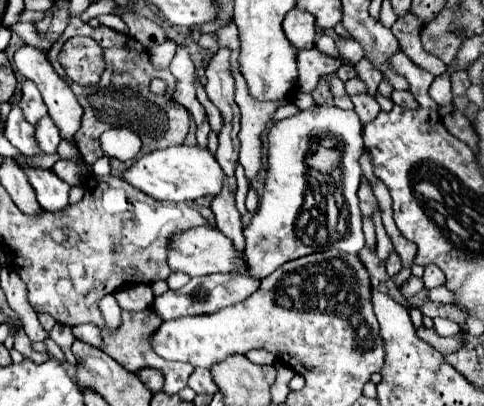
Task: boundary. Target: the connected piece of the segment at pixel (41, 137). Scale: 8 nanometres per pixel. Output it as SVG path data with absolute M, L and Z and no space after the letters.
M44 116L36 124L36 144L44 154L56 154L56 148L60 144L60 132L50 116Z

